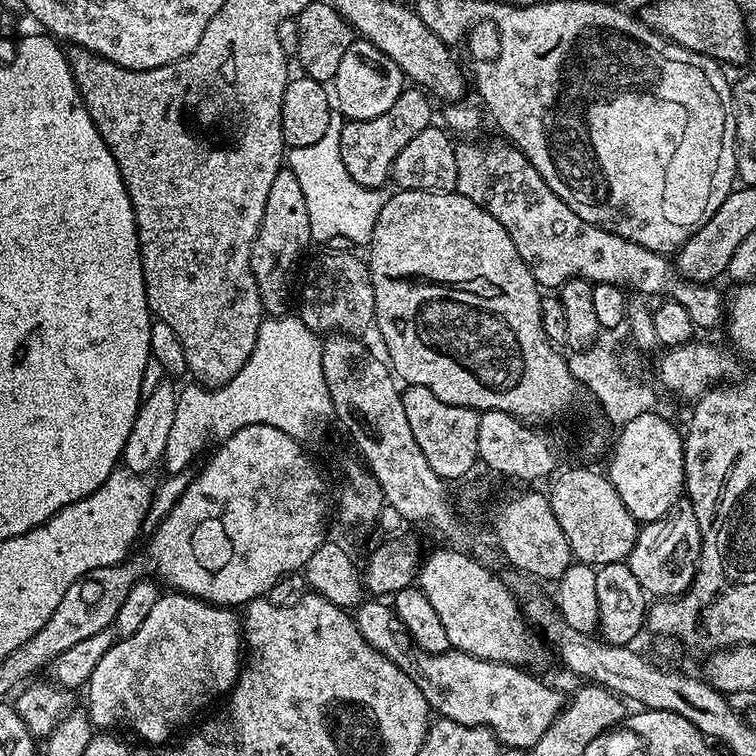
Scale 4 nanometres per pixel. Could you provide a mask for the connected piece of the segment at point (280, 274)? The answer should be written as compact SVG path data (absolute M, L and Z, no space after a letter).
M285 166L270 186L270 198L266 198L262 226L252 247L252 273L258 282L264 310L269 317L282 316L289 311L288 283L292 280L292 271L295 270L304 247L311 240L310 214L306 214L306 197L302 195L302 185L298 178L294 178L292 169Z

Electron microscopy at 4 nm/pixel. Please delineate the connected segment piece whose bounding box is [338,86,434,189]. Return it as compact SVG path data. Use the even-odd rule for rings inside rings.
M416 86L405 87L404 93L386 110L386 114L378 114L378 118L365 120L345 120L342 130L338 133L342 150L342 166L350 170L350 178L364 188L383 189L392 175L394 158L408 145L418 138L422 130L433 127L432 104L429 93Z

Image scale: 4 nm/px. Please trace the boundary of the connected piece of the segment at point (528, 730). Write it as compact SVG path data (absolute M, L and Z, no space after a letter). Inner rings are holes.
M368 598L355 609L358 630L374 650L378 650L394 666L398 666L422 690L429 709L437 717L462 722L466 726L489 728L504 748L533 748L550 730L564 710L566 696L551 683L531 676L531 671L514 664L474 658L465 652L449 650L430 654L410 638L391 603L380 598Z

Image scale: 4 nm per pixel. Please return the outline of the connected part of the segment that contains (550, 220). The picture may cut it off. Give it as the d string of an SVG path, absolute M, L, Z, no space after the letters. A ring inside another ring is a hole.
M468 138L465 144L456 144L456 191L502 222L506 234L510 234L510 242L514 242L514 250L518 250L541 289L556 290L570 278L580 276L593 284L619 284L645 298L670 294L671 299L677 300L686 314L690 314L697 329L712 328L719 320L721 323L726 300L723 295L720 297L718 289L712 288L716 286L685 280L667 255L638 246L638 242L630 242L578 218L578 214L550 190L542 174L534 170L515 144L503 139L487 144L476 139L480 138Z

